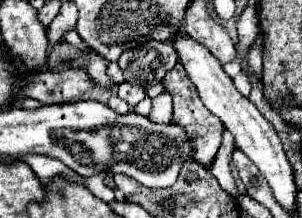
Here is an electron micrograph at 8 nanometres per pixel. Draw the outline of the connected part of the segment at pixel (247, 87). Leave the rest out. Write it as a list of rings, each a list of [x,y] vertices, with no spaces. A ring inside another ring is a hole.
[[[239,72],[239,74],[233,78],[233,82],[235,82],[235,88],[237,88],[243,96],[249,96],[249,92],[251,92],[251,82],[249,82],[247,72]]]

